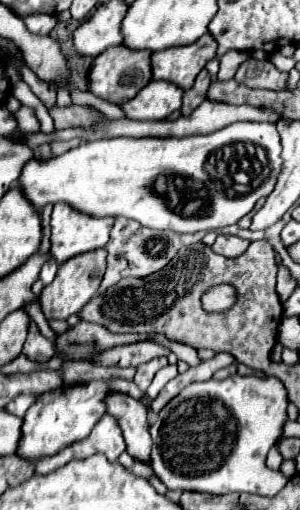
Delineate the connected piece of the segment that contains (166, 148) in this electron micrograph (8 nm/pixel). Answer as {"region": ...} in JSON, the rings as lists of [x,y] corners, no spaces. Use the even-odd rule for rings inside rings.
{"region":[[[231,123],[215,133],[207,135],[187,135],[187,137],[167,137],[167,139],[153,139],[153,137],[143,137],[143,139],[99,139],[99,141],[85,141],[79,147],[59,155],[51,157],[47,161],[37,161],[31,159],[19,177],[19,185],[23,187],[25,197],[35,205],[35,209],[43,209],[47,203],[67,203],[77,211],[83,211],[87,215],[95,217],[131,217],[139,221],[143,227],[149,229],[169,229],[177,233],[197,233],[197,231],[215,231],[227,225],[235,225],[241,217],[245,217],[255,203],[261,197],[269,197],[271,191],[275,189],[277,177],[281,173],[283,159],[281,159],[281,141],[279,133],[273,123]],[[223,145],[255,145],[263,147],[269,159],[271,167],[271,177],[255,189],[255,193],[247,193],[247,197],[231,197],[231,193],[223,193],[219,189],[219,183],[211,177],[211,169],[207,169],[207,161],[223,149]]]}

